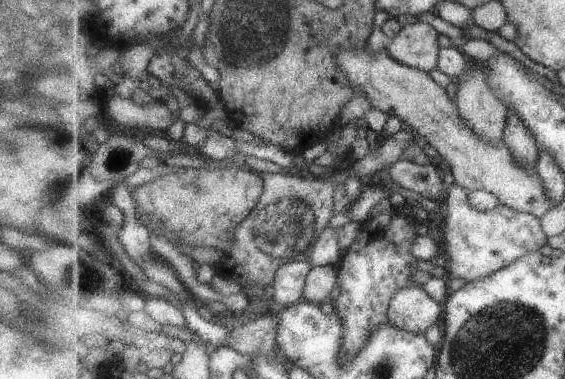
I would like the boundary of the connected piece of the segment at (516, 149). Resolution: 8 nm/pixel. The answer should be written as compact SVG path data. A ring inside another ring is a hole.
M514 109L509 110L508 118L503 143L513 150L515 157L523 165L530 165L535 170L541 150L536 142L537 136L533 135L531 128L524 122L519 112Z

